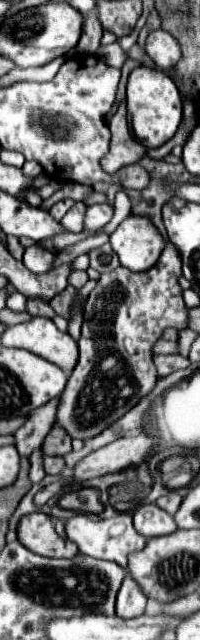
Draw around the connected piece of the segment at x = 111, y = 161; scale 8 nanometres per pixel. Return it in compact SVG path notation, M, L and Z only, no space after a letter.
M126 101L118 105L116 115L110 119L110 131L112 131L110 153L102 159L102 169L106 173L116 173L120 167L138 163L146 155L146 149L130 133L126 119Z

